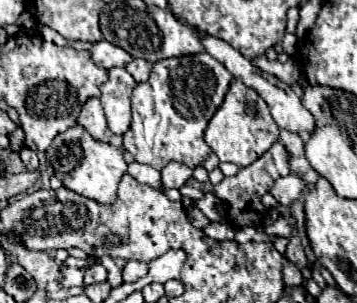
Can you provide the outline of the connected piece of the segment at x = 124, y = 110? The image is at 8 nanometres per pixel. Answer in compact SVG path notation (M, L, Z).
M111 68L109 80L101 86L101 104L113 134L125 134L131 124L131 92L137 82L125 68Z

